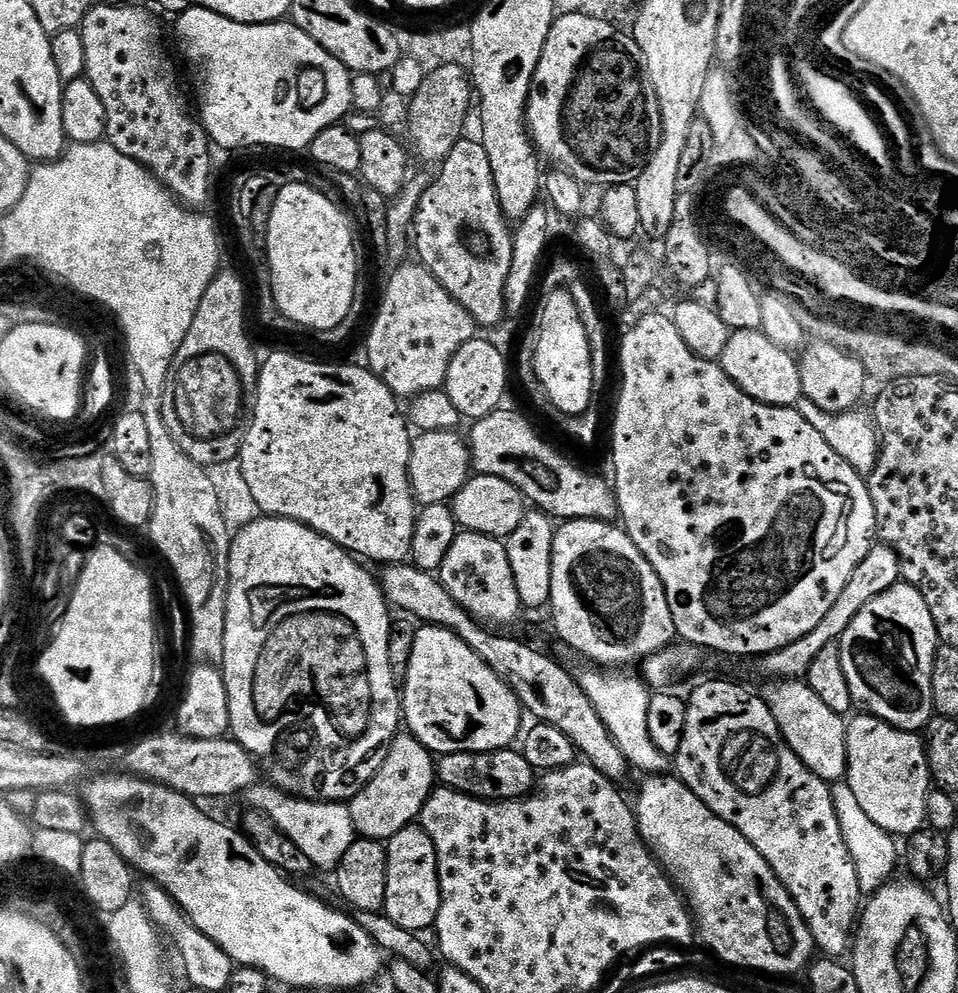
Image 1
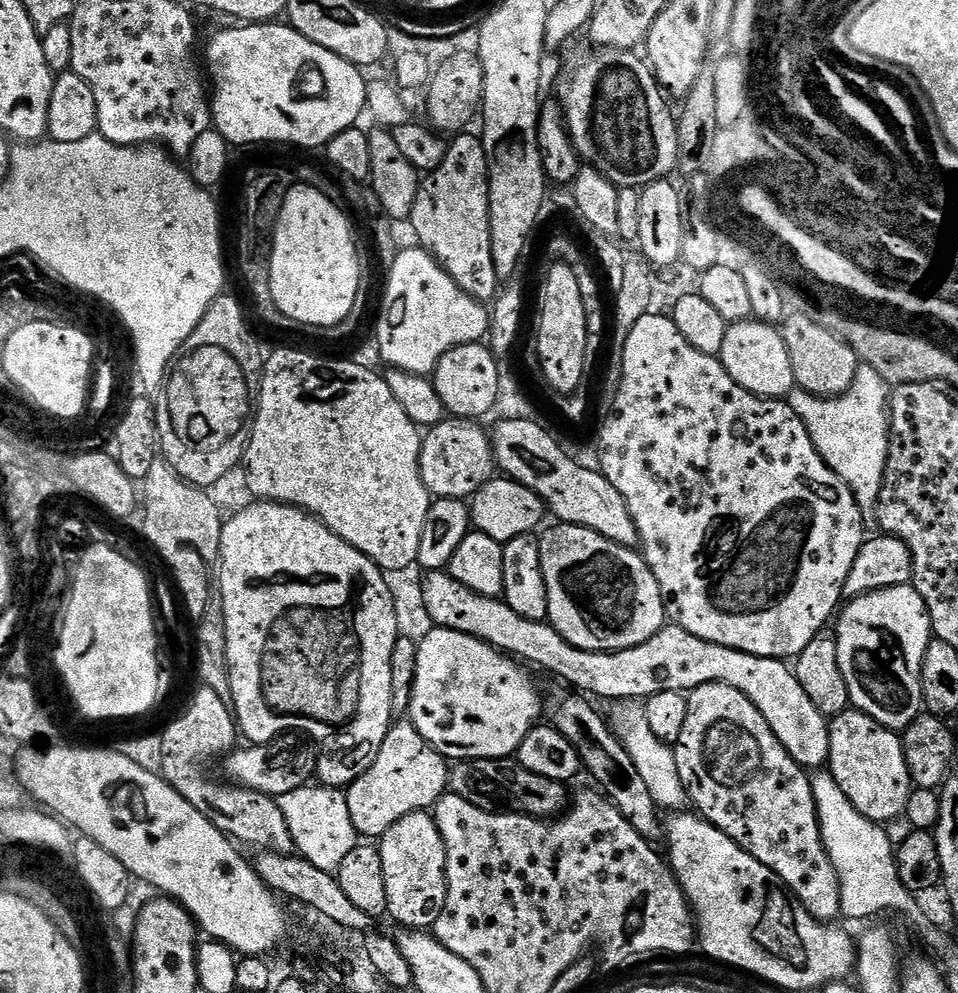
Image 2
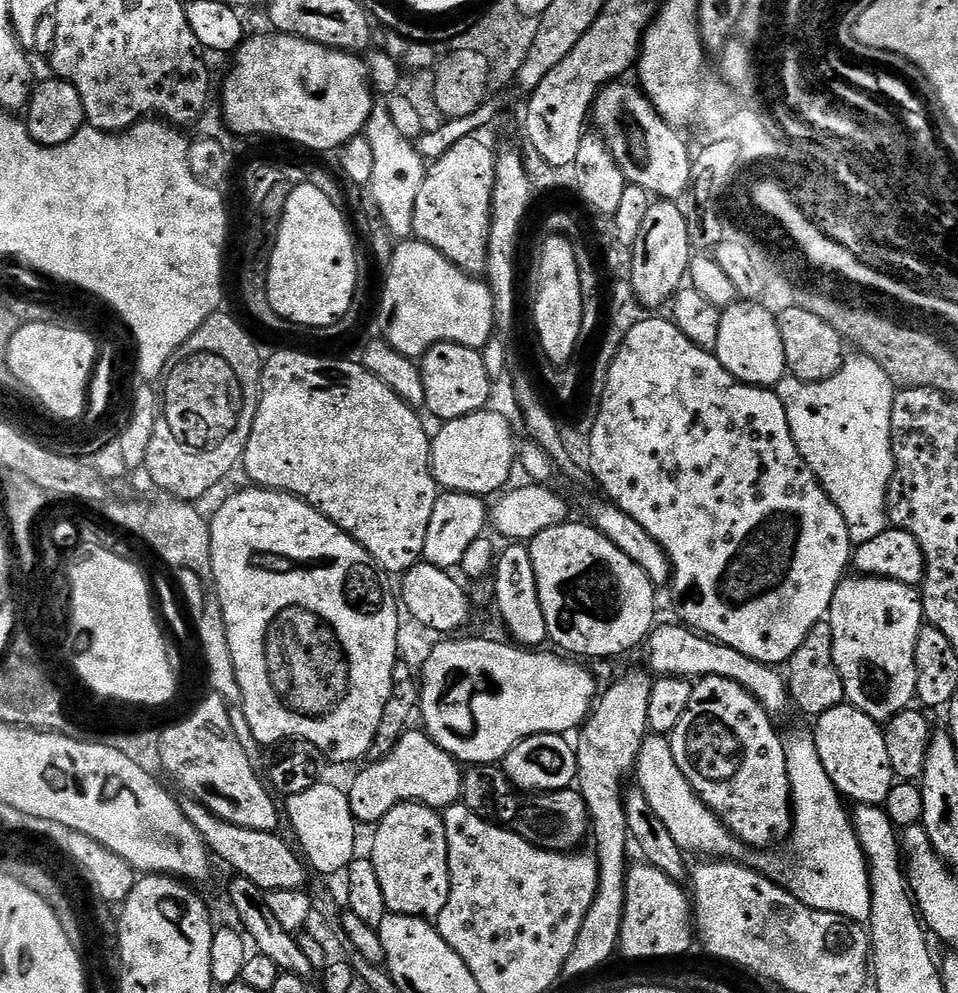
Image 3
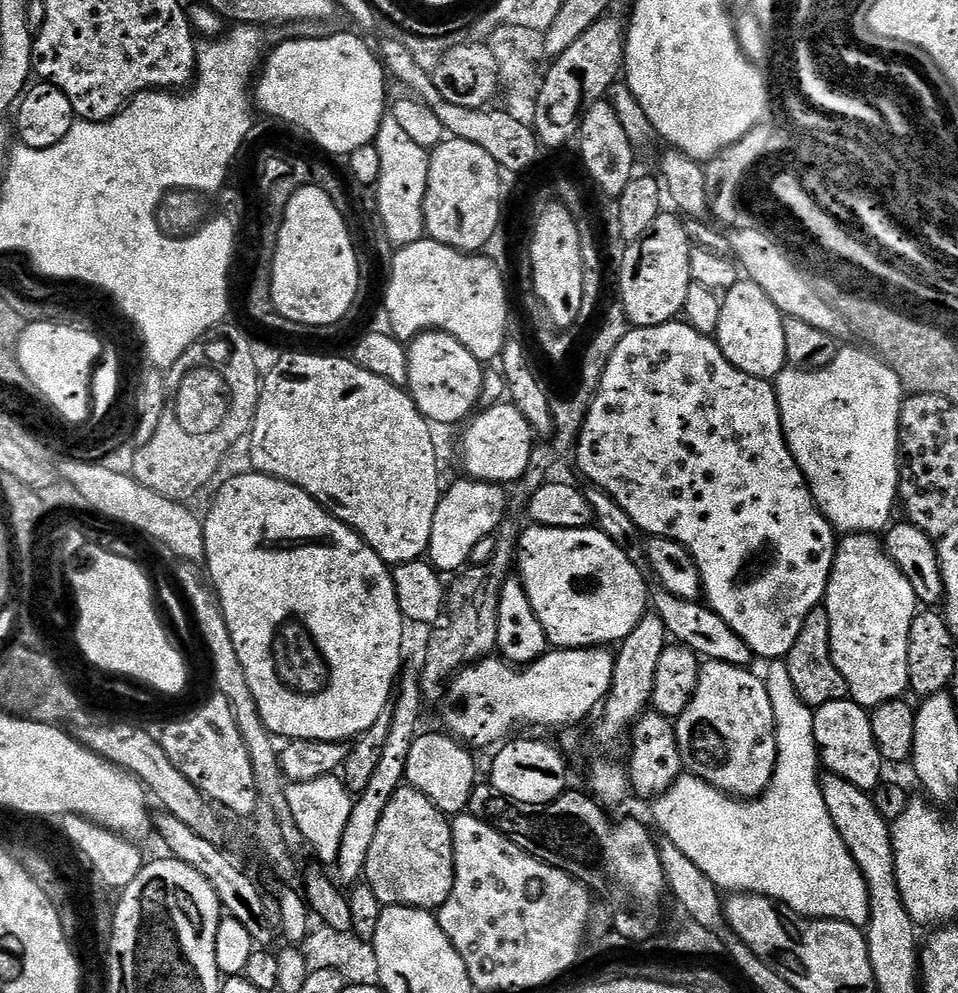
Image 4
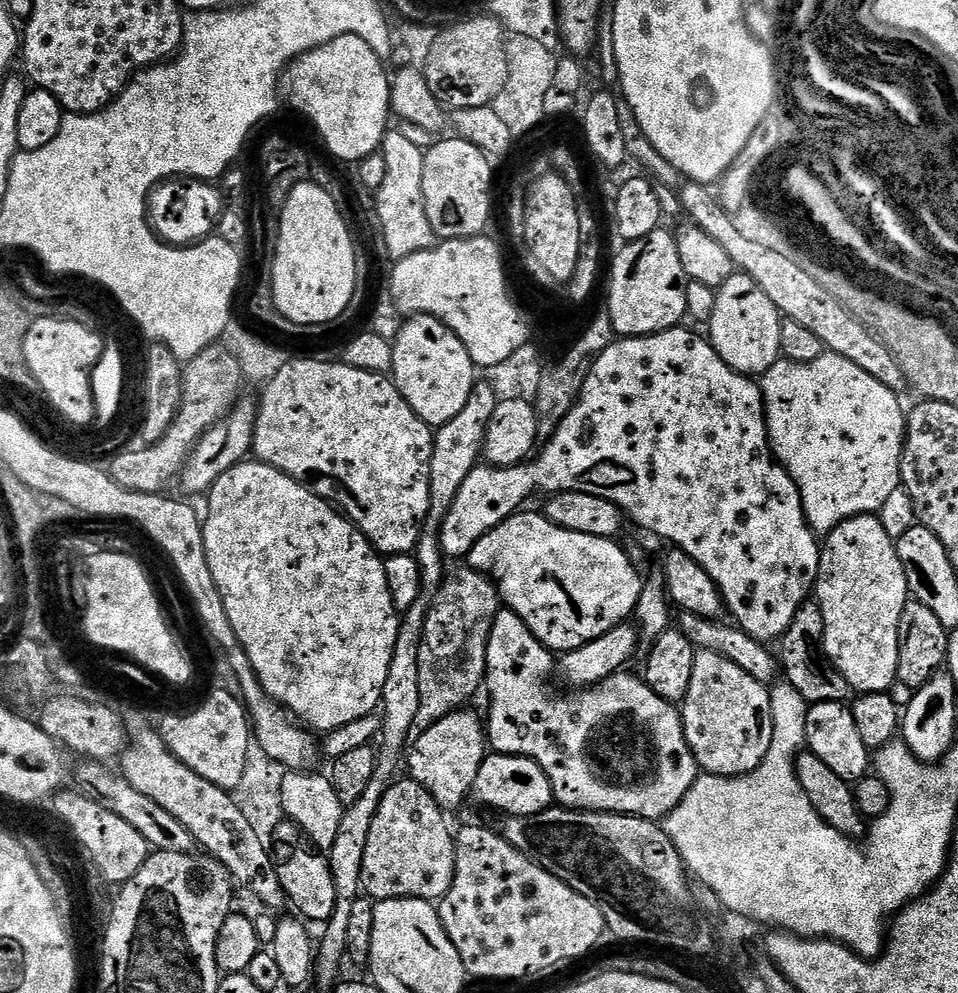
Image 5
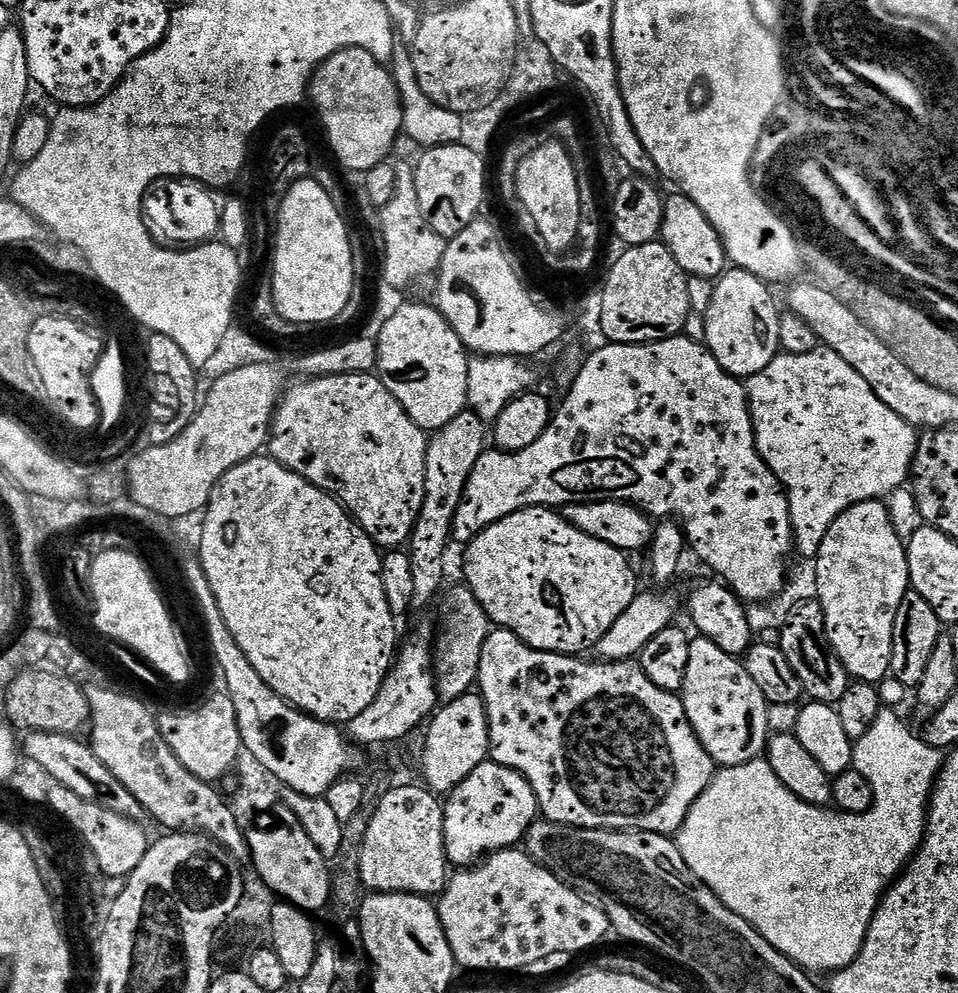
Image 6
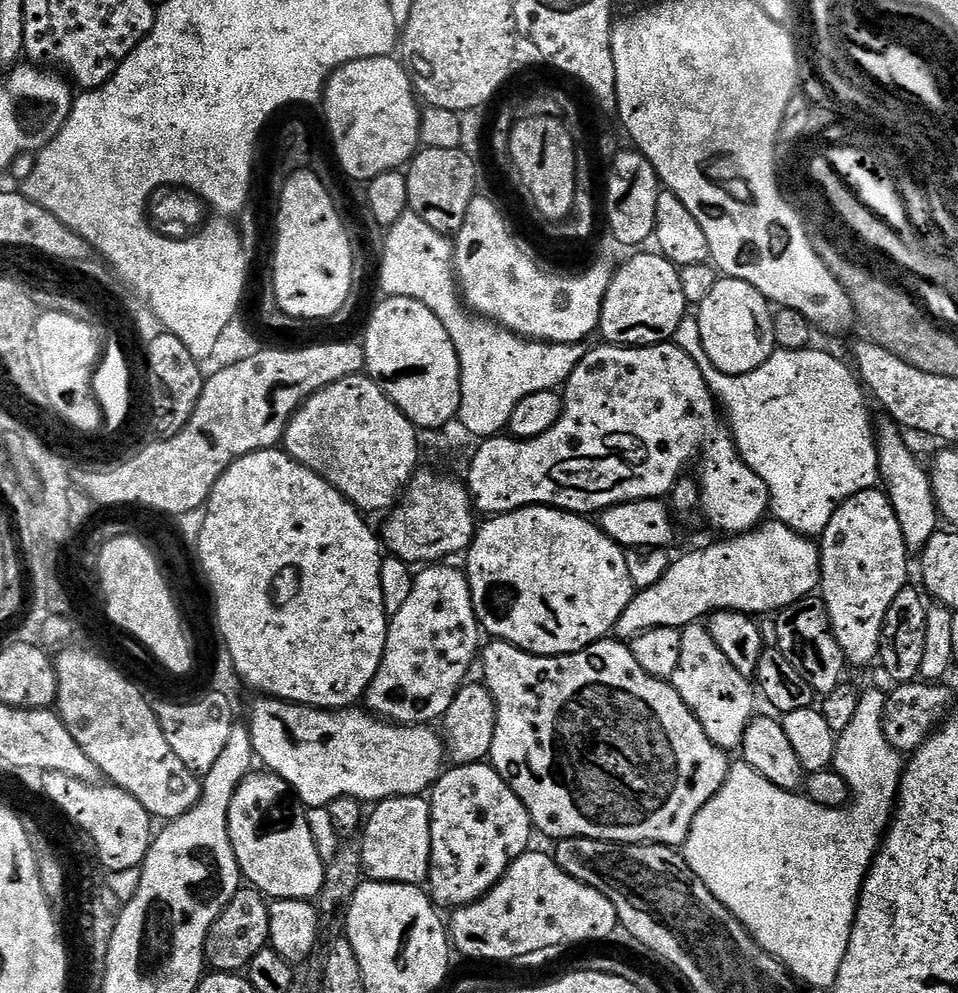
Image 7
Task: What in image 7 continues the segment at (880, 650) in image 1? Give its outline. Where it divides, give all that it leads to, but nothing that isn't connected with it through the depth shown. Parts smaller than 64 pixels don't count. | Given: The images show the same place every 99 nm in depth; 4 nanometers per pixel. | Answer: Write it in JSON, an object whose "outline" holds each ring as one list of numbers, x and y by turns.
{"outline":[[874,487,862,494,854,494,854,498,842,502,842,506,834,510,834,518,830,518,823,536,819,537,818,547,820,549,818,592,828,611,834,638,844,651,845,661,849,665,875,665,880,654,886,610,890,610,890,602,894,602,894,598,898,598,898,594,906,586,904,580,906,549,902,538,902,526,898,526,898,518,894,514,892,503,888,501,888,495,879,487]]}

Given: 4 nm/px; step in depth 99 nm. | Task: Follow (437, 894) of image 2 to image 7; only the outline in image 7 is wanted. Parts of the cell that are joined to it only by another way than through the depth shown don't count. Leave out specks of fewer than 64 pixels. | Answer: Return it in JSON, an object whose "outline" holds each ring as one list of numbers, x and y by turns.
{"outline":[[423,795,395,796,381,800,372,813,367,813,362,827,362,862,363,875,370,880,381,880,391,884,423,885,428,879,430,862,430,810,431,803]]}

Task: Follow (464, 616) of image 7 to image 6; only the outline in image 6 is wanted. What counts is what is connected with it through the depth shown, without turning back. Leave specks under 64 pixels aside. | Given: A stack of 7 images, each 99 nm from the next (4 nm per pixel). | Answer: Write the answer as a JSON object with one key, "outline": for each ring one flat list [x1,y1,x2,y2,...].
{"outline":[[420,628,408,641,403,641,398,659,378,690,378,698,346,726,346,735,353,745,392,744,423,725,437,711,436,674,433,668,434,640]]}

